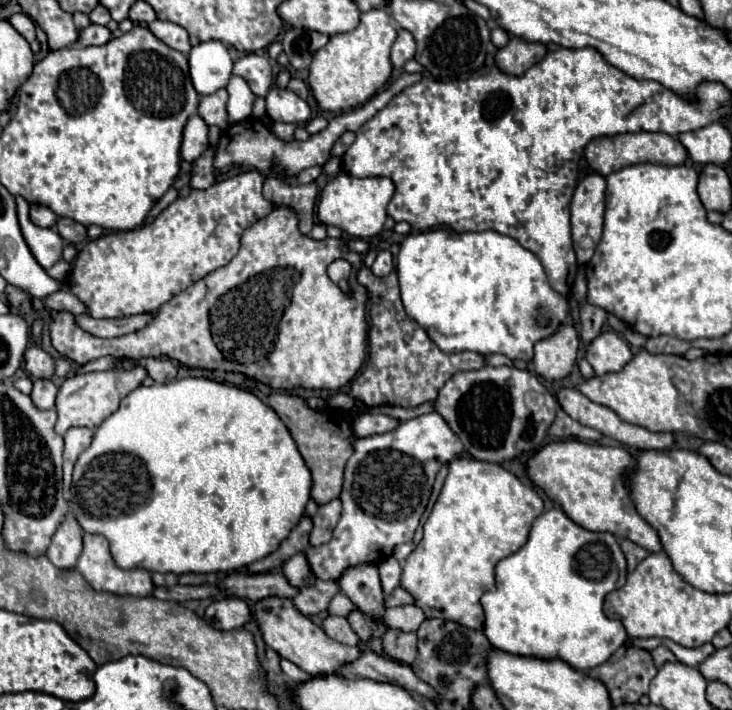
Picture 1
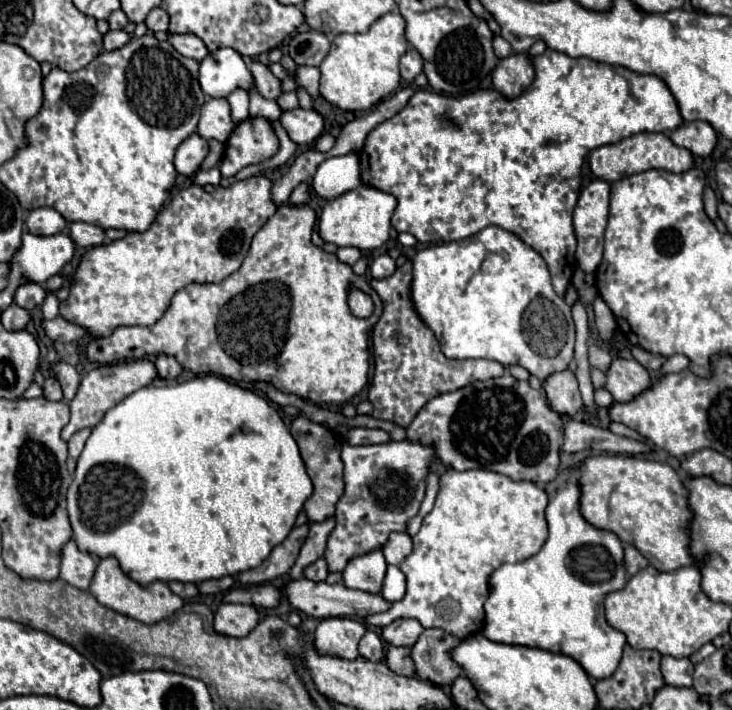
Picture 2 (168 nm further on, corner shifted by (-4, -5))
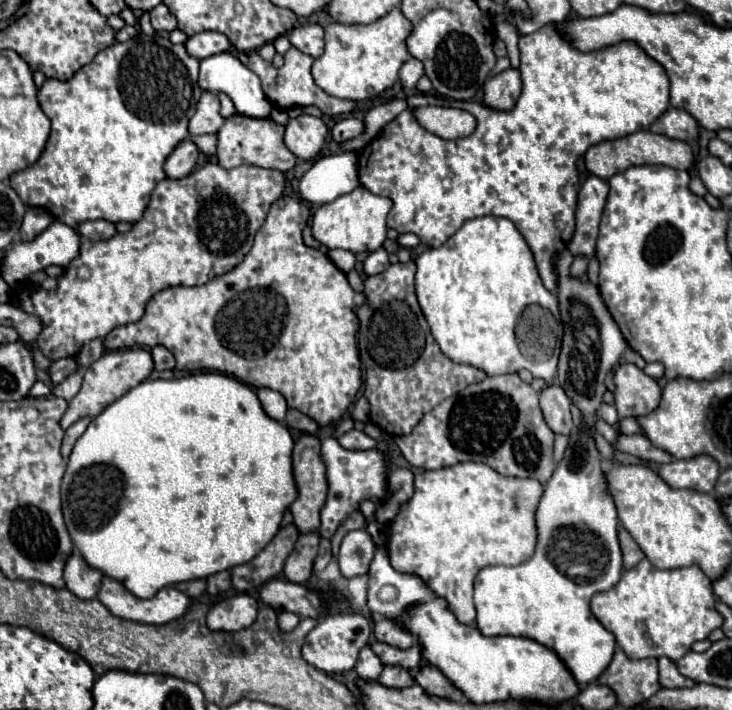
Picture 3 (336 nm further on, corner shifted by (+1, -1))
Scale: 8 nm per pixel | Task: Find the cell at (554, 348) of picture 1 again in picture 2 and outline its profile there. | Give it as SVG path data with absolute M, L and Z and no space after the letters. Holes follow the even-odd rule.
M570 369L548 375L548 379L544 381L542 387L546 391L546 397L550 401L552 411L572 417L582 409L582 397L578 391L578 381Z

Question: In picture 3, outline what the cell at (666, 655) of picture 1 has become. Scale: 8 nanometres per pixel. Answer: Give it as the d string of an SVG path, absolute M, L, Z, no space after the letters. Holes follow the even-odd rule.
M667 657L659 659L659 683L661 683L661 687L671 687L671 689L675 689L675 687L695 687L695 683L691 679L683 677L677 671L675 663Z

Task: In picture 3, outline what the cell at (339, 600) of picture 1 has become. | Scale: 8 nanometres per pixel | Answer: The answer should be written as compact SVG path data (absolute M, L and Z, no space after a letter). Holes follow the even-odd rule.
M463 461L463 463L457 463L457 465L451 465L451 467L443 467L443 469L437 469L437 471L419 471L415 473L415 479L413 479L413 497L403 503L399 507L399 513L395 515L395 519L387 525L387 555L391 559L391 565L401 571L401 573L415 573L419 575L421 579L427 581L427 585L437 593L441 595L443 599L447 599L451 611L455 613L455 617L465 623L465 625L473 625L475 623L475 605L473 605L473 579L475 575L479 573L479 569L487 567L487 565L519 565L523 561L527 561L533 551L535 551L535 543L537 543L537 529L535 529L535 509L537 509L537 503L543 495L543 487L539 481L535 479L515 479L515 477L505 477L505 475L499 475L495 469L487 467L485 463L471 463L471 461Z

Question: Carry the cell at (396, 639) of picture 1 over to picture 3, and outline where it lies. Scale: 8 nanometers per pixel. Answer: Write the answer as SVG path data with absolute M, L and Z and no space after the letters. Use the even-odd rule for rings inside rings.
M383 667L379 683L383 683L385 687L391 687L391 689L403 689L403 687L411 687L415 681L413 681L413 677L409 675L407 669Z

